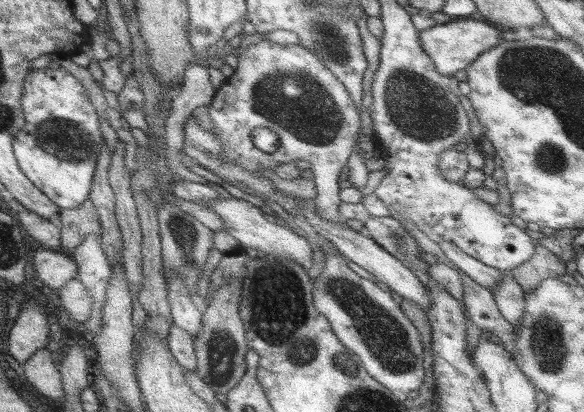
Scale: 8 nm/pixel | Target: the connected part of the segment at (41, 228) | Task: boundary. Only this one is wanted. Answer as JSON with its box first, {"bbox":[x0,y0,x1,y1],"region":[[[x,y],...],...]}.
{"bbox":[17,211,61,252],"region":[[[21,211],[17,215],[17,223],[23,226],[27,233],[41,243],[41,245],[54,252],[61,251],[60,247],[60,224],[54,221],[45,221],[43,217],[31,213],[31,211]]]}

